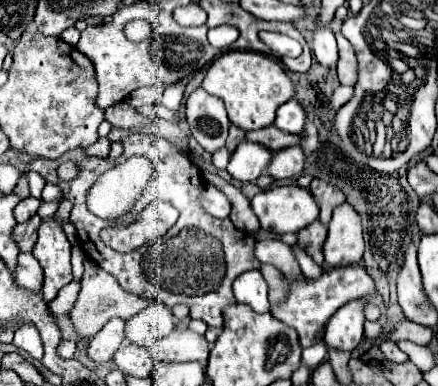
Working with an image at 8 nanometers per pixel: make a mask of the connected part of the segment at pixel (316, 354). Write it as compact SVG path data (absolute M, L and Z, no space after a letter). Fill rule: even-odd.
M316 342L312 348L302 350L302 360L304 360L304 364L308 364L310 368L316 368L316 366L324 360L326 352L328 352L326 344L324 344L324 342Z

